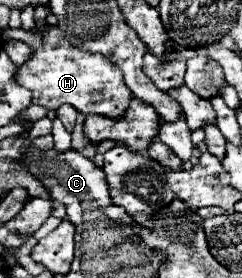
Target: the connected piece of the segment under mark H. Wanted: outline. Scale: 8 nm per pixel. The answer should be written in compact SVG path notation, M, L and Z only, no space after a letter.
M47 26L43 30L43 40L45 40L43 46L33 52L33 58L27 60L19 68L19 74L17 74L17 82L33 92L33 104L39 104L47 110L57 110L61 104L71 104L73 108L77 108L83 114L101 114L107 118L121 118L127 112L127 108L133 100L133 94L125 86L121 70L115 64L105 60L105 56L101 56L101 54L85 52L85 48L73 46L57 26Z

